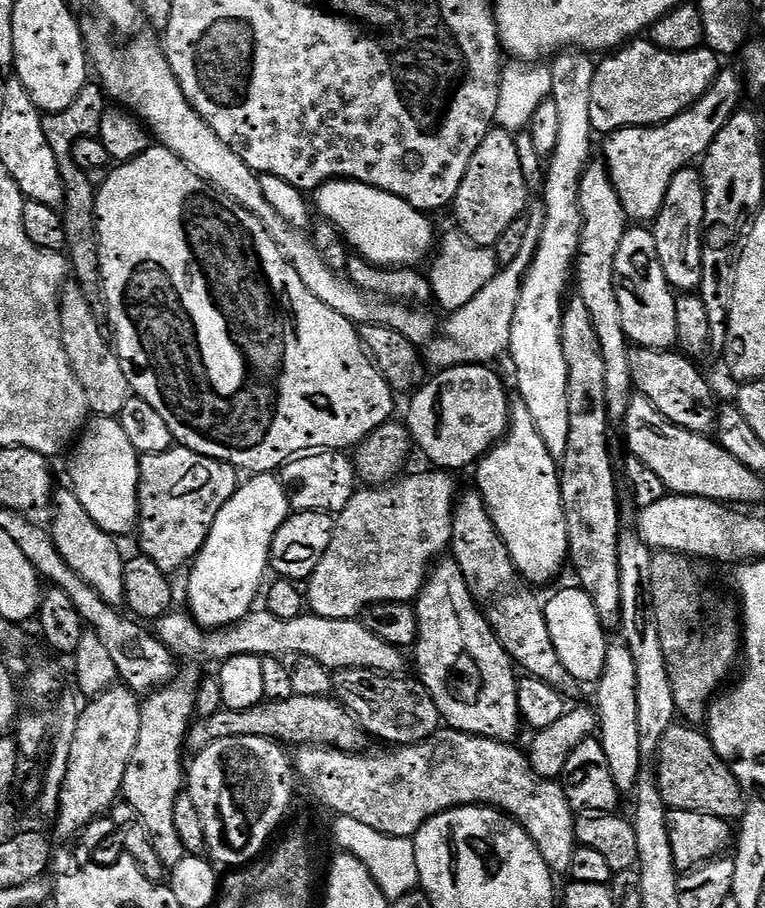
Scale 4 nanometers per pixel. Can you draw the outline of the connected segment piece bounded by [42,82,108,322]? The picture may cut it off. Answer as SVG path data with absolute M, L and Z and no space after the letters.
M89 82L84 85L82 90L78 90L78 98L74 98L74 102L70 102L70 106L66 106L66 110L47 113L42 122L42 134L46 134L46 142L50 142L50 150L54 150L54 158L58 158L64 162L60 166L62 182L64 183L62 215L64 225L66 226L66 238L68 239L66 255L70 261L70 272L74 277L75 283L79 284L82 291L86 294L86 298L90 302L94 314L101 322L108 319L108 307L106 306L106 298L104 297L104 283L102 282L102 270L100 269L100 241L96 238L96 188L90 182L88 173L83 172L76 163L68 161L72 160L72 151L78 142L78 138L100 135L102 118L106 111L104 100L106 101L106 93L103 87L99 83Z

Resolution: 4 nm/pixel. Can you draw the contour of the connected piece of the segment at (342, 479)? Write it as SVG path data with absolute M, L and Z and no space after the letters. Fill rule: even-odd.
M313 450L288 461L278 472L288 492L292 512L341 512L358 491L358 477L353 457L344 450Z

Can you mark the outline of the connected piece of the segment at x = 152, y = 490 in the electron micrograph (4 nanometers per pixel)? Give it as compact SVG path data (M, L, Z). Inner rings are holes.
M173 446L167 452L159 452L158 454L143 454L140 458L140 515L138 517L138 532L140 528L140 548L139 551L143 555L148 556L153 560L163 572L175 574L180 567L191 565L196 559L196 555L202 550L202 546L206 542L206 538L210 534L210 530L214 526L214 518L218 518L218 510L222 510L222 506L226 506L226 502L234 495L238 487L237 469L231 464L223 464L220 460L215 460L209 456L198 454L194 450L183 446Z

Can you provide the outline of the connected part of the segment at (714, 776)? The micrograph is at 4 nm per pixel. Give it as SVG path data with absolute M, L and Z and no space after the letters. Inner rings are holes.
M677 722L670 730L666 730L654 767L656 784L660 788L664 804L671 811L690 810L714 814L729 822L739 821L743 817L746 797L740 789L740 783L699 727Z

